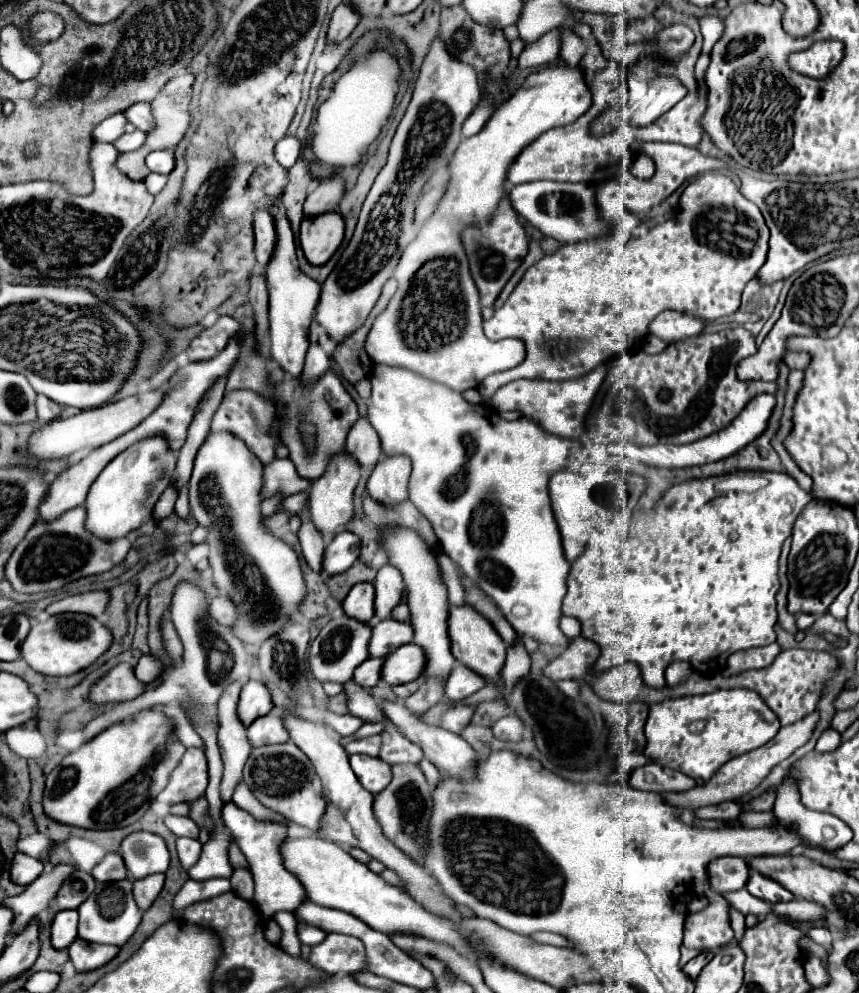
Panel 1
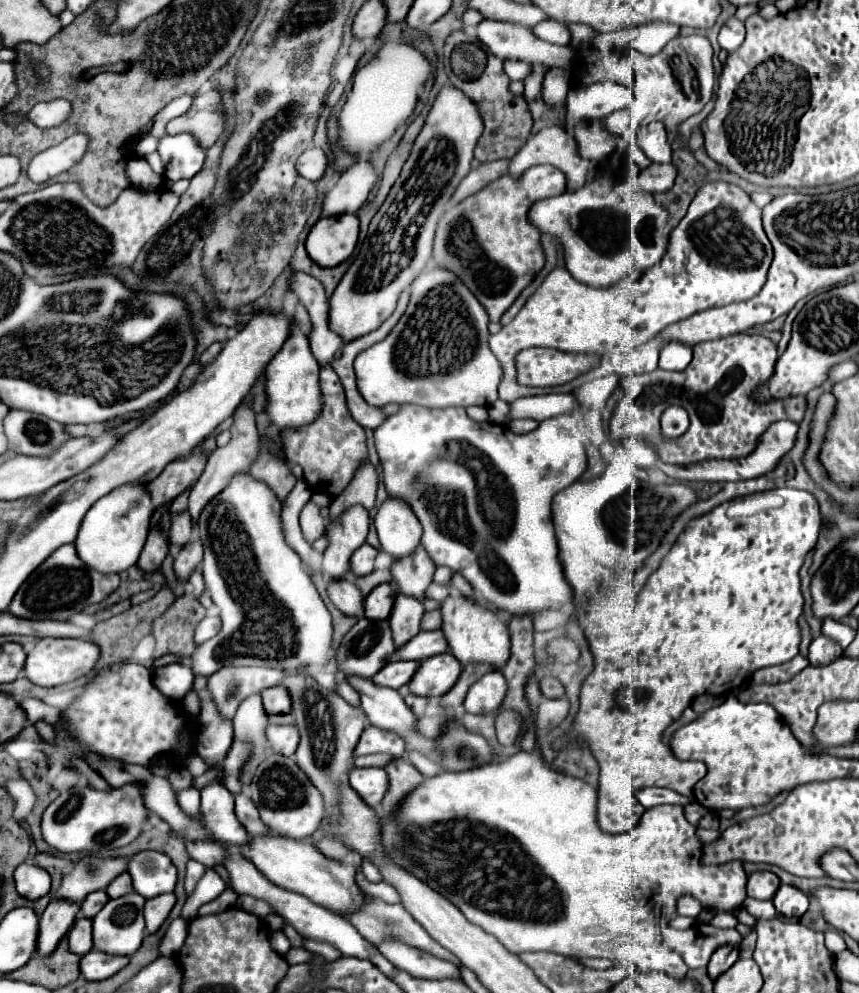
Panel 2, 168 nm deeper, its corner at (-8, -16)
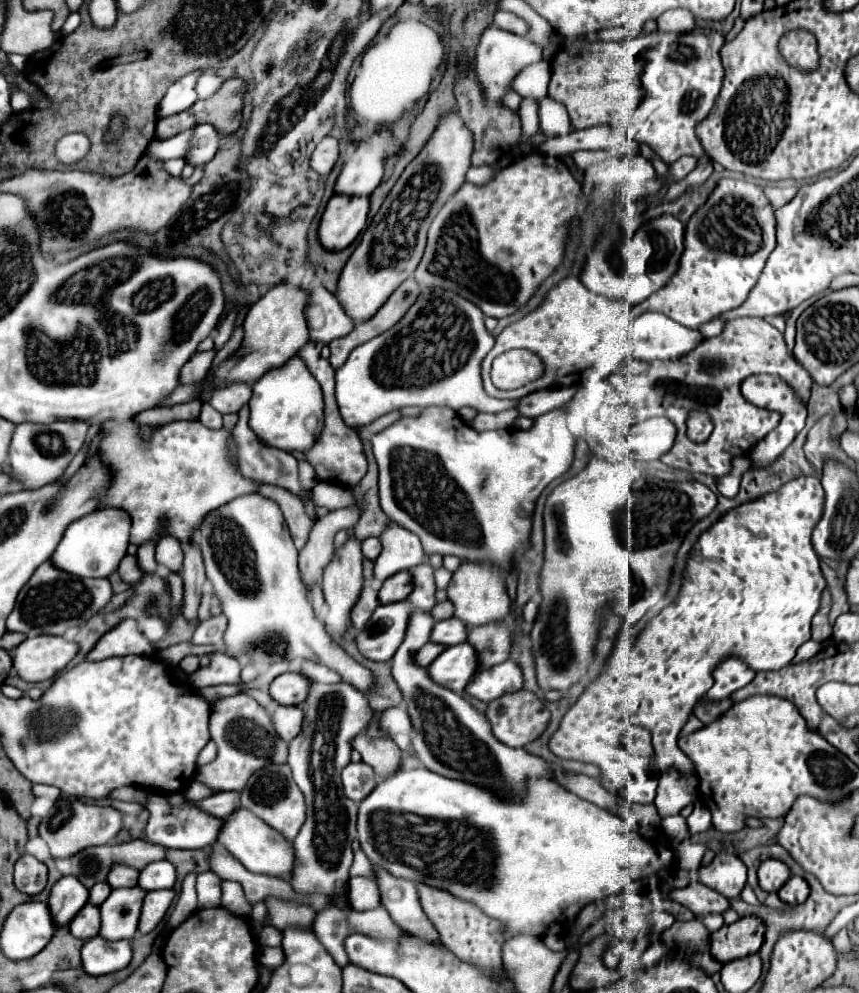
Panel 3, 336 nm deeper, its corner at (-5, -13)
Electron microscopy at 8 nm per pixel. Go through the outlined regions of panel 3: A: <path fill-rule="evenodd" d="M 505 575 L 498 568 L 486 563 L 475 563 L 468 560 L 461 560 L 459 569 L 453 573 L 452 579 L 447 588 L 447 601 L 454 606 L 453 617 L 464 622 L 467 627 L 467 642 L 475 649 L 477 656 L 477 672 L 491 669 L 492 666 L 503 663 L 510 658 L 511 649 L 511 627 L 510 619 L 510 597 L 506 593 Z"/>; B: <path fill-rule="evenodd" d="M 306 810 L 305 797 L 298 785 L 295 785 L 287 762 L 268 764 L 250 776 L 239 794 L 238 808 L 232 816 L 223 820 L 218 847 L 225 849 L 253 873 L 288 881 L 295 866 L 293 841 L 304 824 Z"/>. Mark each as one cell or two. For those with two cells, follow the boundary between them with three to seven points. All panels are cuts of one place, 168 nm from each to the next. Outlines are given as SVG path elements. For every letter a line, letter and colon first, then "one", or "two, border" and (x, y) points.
A: two, border (507, 621), (482, 624), (472, 627), (468, 631)
B: two, border (239, 806), (246, 808), (255, 816), (264, 820), (287, 840), (292, 842)

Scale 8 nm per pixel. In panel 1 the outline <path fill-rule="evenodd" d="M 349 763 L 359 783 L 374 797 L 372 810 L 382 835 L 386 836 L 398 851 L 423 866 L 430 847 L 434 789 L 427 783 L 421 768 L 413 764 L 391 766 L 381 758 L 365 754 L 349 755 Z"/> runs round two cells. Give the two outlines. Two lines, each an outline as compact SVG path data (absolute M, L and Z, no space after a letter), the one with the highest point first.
M353 754L349 755L349 763L359 783L373 797L385 790L387 785L391 783L393 778L392 766L386 764L381 758L365 754Z
M413 764L392 766L393 778L385 790L374 796L373 813L382 830L382 835L409 856L414 863L424 865L424 858L430 847L430 826L433 815L433 792L421 768Z

